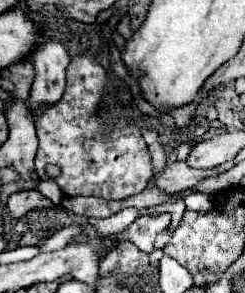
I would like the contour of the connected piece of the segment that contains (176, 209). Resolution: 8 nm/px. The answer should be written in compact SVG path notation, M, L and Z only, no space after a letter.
M173 199L173 201L169 201L169 203L163 203L163 205L155 207L155 209L141 211L141 213L143 213L143 215L153 215L153 213L169 213L169 215L171 215L171 227L175 229L175 227L181 223L181 217L183 217L183 213L185 213L185 205L183 205L183 201L181 201L181 199Z

